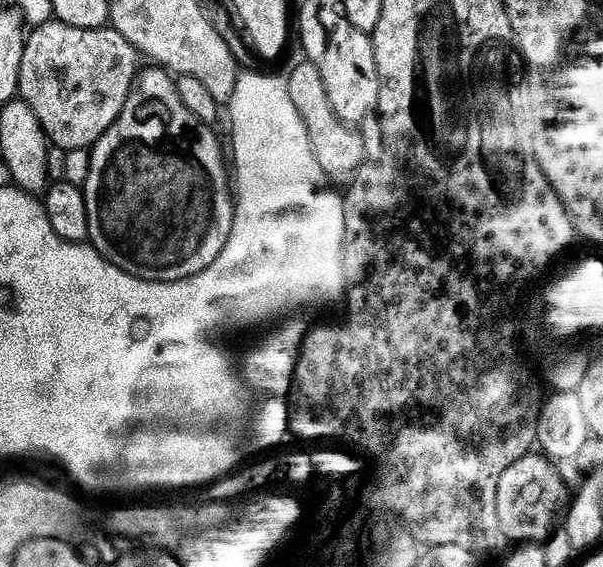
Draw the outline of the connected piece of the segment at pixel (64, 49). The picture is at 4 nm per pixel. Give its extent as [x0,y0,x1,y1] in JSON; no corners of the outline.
[18,20,141,151]

